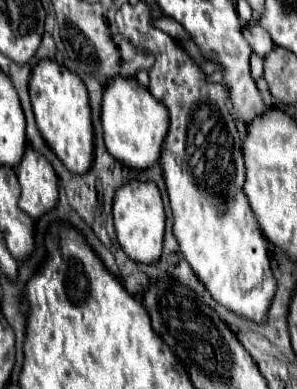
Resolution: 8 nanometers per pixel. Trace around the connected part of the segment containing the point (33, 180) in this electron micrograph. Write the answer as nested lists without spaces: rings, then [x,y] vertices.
[[[33,147],[25,149],[23,161],[17,167],[17,177],[21,183],[19,207],[31,219],[39,219],[57,205],[57,175],[51,163]]]

